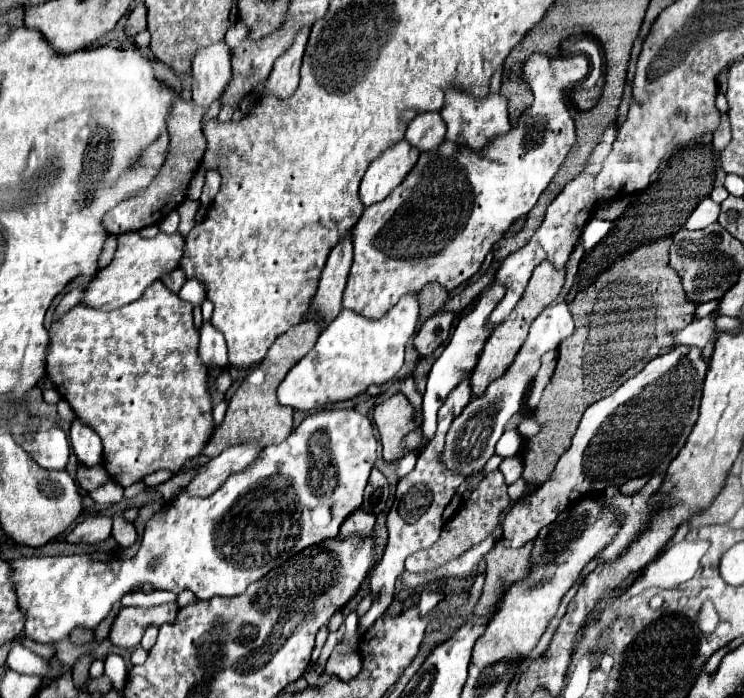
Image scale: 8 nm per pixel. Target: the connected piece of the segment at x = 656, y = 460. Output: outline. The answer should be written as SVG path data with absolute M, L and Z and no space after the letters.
M677 346L653 358L611 396L591 404L581 418L571 448L559 458L549 480L519 500L505 516L503 538L509 540L509 546L519 548L533 540L573 500L667 468L697 422L705 372L707 360L701 360L699 348Z

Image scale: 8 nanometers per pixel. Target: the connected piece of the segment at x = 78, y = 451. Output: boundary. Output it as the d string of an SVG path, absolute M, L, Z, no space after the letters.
M75 418L71 424L69 436L71 436L73 452L81 464L85 464L85 466L101 464L101 458L103 458L101 438L93 430L89 430L89 426L85 426L83 422L79 422Z

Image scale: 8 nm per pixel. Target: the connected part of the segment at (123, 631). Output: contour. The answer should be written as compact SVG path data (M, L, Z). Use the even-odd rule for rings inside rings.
M163 604L151 608L123 608L111 626L111 642L119 648L135 648L149 626L163 626L177 616L177 604Z

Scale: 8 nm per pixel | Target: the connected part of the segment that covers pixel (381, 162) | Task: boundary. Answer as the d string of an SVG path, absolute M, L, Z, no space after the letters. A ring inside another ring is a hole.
M405 140L385 150L379 158L375 158L369 164L361 180L361 190L359 190L361 202L365 206L371 206L387 198L391 190L395 190L405 180L409 170L415 166L417 158L419 158L419 150L409 146L409 142Z

